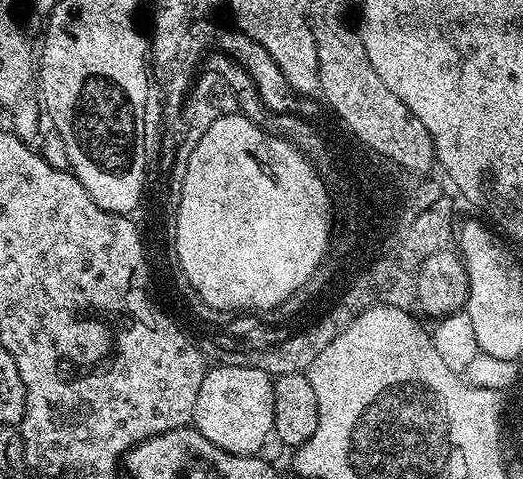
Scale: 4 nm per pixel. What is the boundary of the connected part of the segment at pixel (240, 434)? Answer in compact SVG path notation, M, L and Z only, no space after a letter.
M221 363L215 369L214 366L207 368L204 383L200 383L200 395L196 395L192 425L200 431L200 435L204 435L204 439L216 443L216 447L224 451L245 457L261 454L262 444L272 437L274 428L274 381L272 377L254 366L232 366Z

